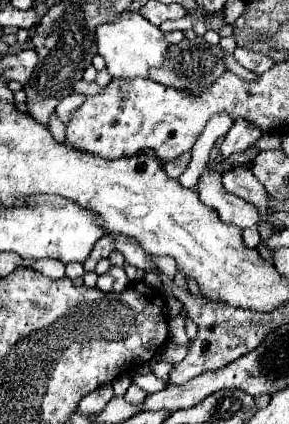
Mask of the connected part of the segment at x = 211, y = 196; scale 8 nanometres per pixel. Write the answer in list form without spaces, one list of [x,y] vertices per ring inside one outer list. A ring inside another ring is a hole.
[[[205,169],[199,177],[197,189],[199,189],[199,199],[205,205],[213,207],[225,223],[237,225],[241,229],[253,227],[259,223],[261,215],[255,209],[255,205],[225,191],[225,187],[221,183],[221,171]]]

